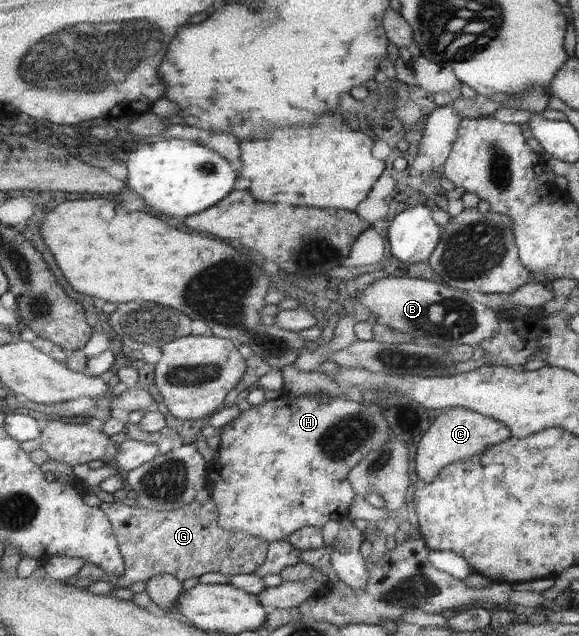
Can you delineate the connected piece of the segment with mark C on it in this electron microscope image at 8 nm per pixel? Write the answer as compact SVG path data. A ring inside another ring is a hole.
M451 407L434 419L427 431L417 443L415 449L415 473L420 484L434 481L442 468L457 461L468 461L471 457L484 453L496 443L506 441L510 431L506 424L491 419L479 412L469 411L465 407Z

